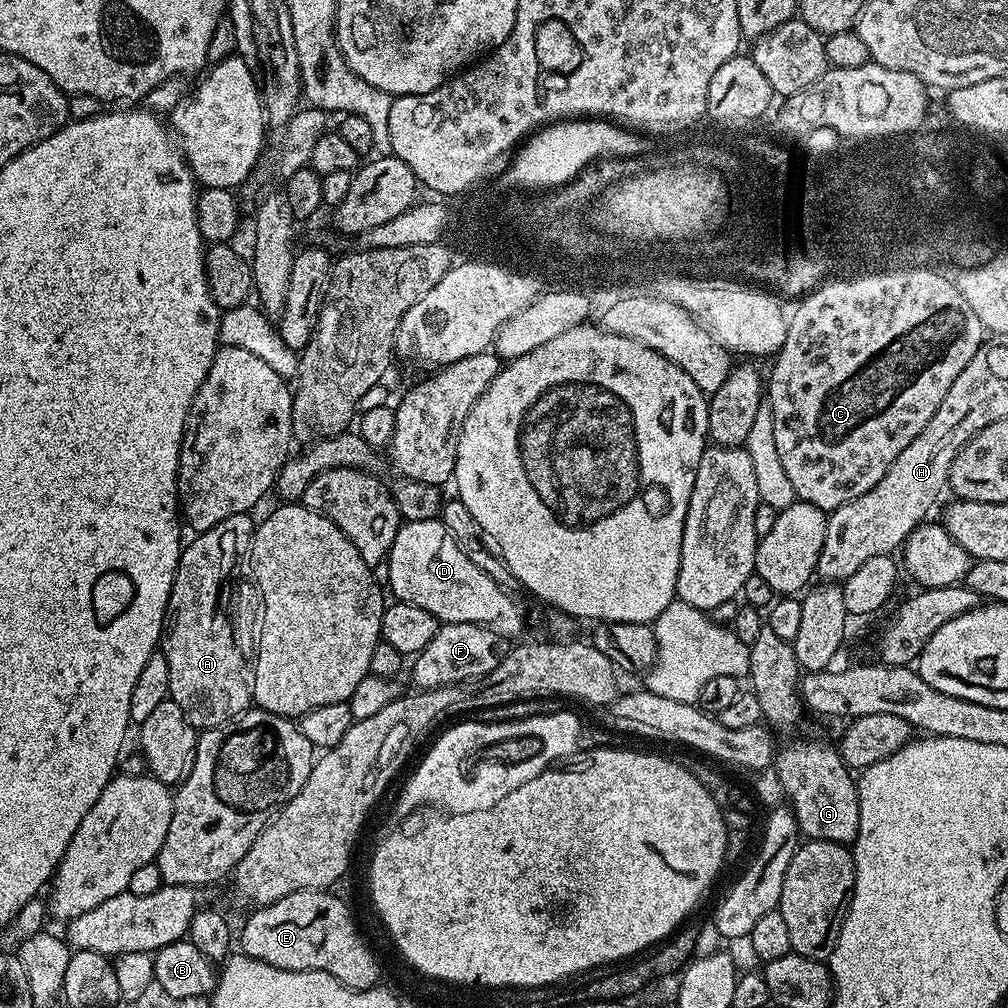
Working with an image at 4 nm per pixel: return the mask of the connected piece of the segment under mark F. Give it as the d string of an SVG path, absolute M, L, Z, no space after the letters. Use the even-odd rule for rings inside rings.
M441 624L434 638L430 638L430 642L426 642L426 646L417 652L411 661L410 672L412 668L415 687L420 690L441 688L470 678L478 678L482 674L490 674L490 670L494 670L494 666L498 666L498 662L504 657L506 648L500 644L503 644L502 637L490 630L487 624Z

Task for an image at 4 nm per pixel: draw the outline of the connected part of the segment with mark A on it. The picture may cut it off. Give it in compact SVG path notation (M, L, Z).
M249 513L233 514L231 518L222 518L218 526L210 526L210 530L193 535L192 541L185 543L180 550L180 565L174 574L174 586L170 590L168 599L168 615L162 633L162 651L166 658L166 666L170 669L171 700L178 706L182 706L182 714L198 730L205 728L217 728L219 724L227 724L229 720L243 716L249 711L250 705L245 701L244 684L240 680L238 669L239 660L236 651L232 648L232 640L228 631L228 625L224 618L216 618L216 586L218 586L218 566L220 562L236 562L236 560L224 560L220 554L226 554L218 546L218 538L228 536L240 536L242 528L246 526L246 534L256 532L256 524Z

